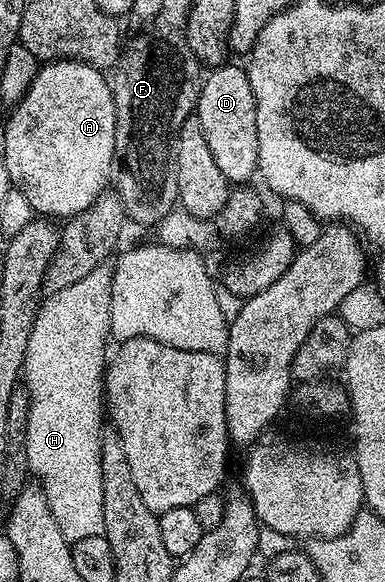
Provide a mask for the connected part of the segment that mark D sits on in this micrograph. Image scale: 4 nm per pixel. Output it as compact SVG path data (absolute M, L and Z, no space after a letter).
M225 62L213 67L203 77L200 97L196 99L194 115L202 122L202 134L206 134L206 146L218 164L218 170L233 185L245 183L247 176L255 177L258 169L258 130L256 129L256 103L254 90L250 90L250 78L243 67Z

